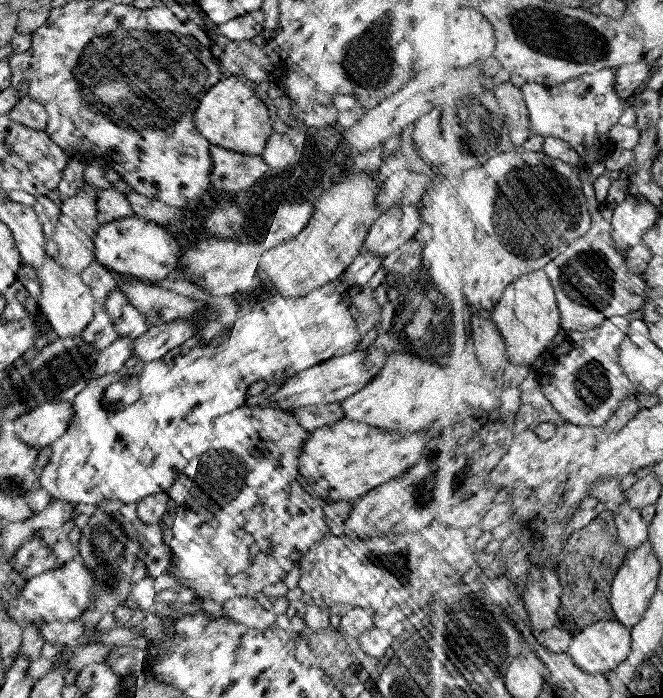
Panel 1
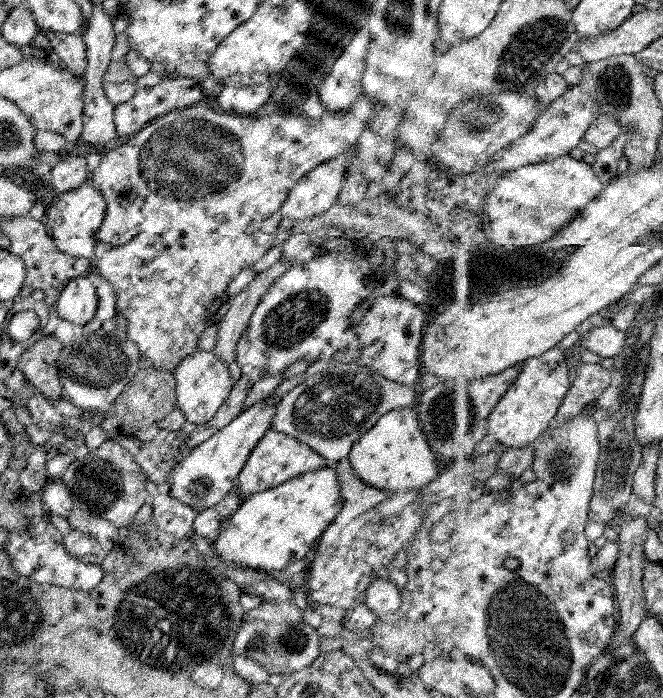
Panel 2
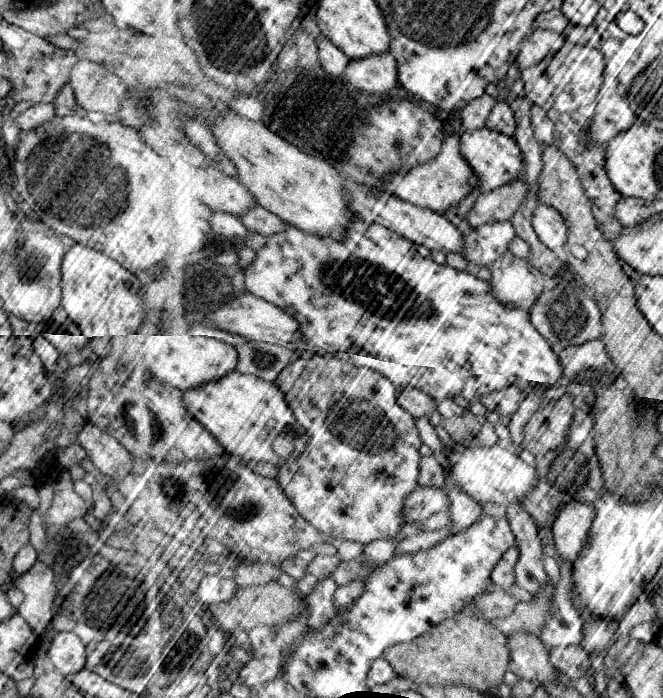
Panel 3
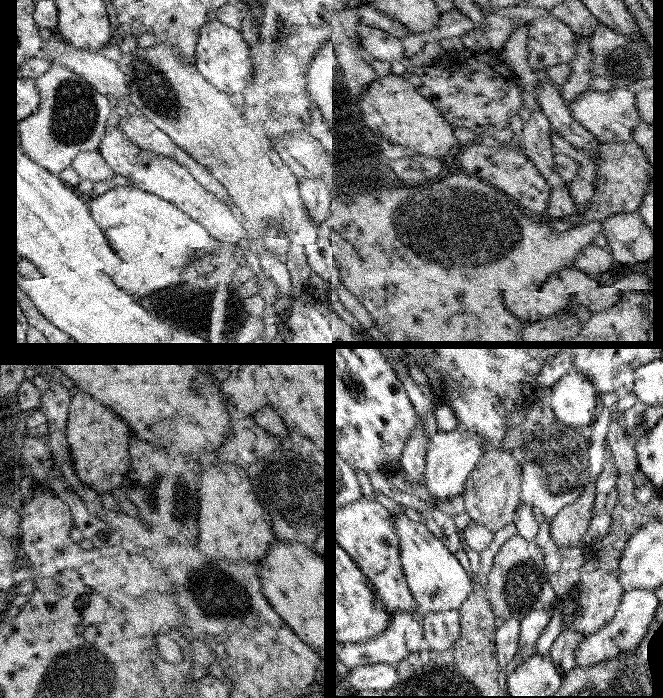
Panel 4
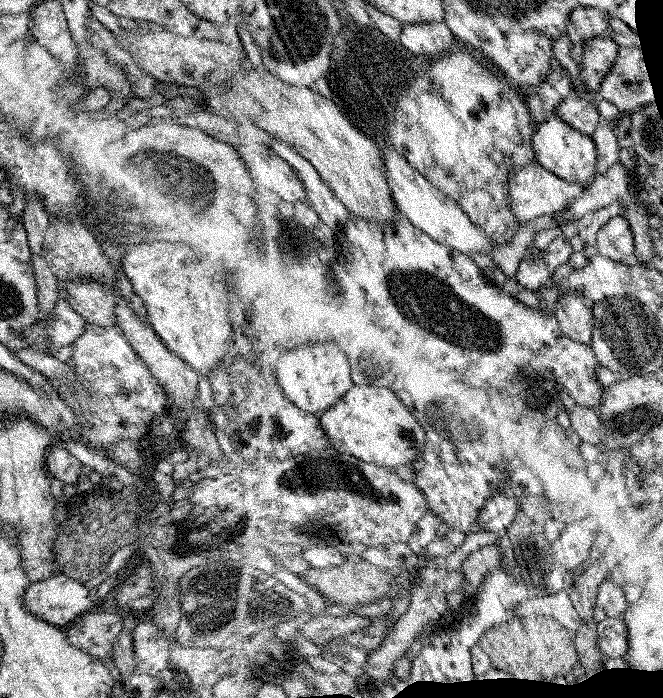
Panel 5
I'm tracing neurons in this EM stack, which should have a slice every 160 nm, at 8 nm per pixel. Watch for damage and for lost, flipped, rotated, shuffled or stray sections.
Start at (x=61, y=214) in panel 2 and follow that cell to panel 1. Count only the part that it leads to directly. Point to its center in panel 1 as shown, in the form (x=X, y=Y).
(x=142, y=250)

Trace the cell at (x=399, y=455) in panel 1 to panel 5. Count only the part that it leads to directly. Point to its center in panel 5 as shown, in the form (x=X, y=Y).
(x=368, y=423)

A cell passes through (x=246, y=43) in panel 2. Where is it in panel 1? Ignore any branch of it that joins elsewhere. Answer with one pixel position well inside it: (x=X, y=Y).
(x=235, y=119)

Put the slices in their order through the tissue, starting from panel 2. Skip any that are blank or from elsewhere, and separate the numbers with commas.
2, 4, 5, 3, 1

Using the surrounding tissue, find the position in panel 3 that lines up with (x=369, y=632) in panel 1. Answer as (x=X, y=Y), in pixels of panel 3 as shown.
(x=230, y=591)

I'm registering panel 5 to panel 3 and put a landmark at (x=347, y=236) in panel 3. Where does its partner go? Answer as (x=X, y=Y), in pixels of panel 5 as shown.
(x=427, y=262)

